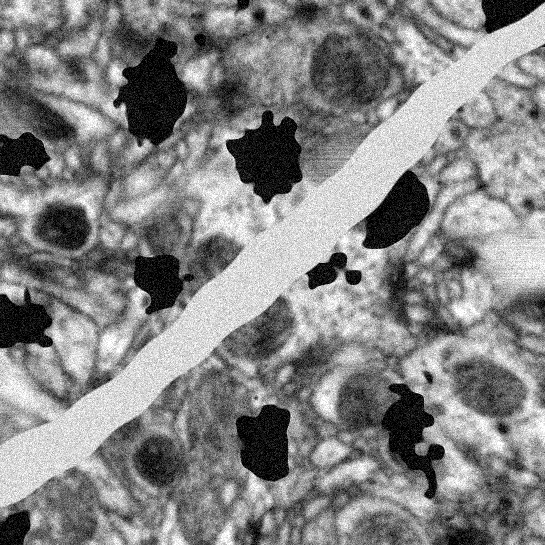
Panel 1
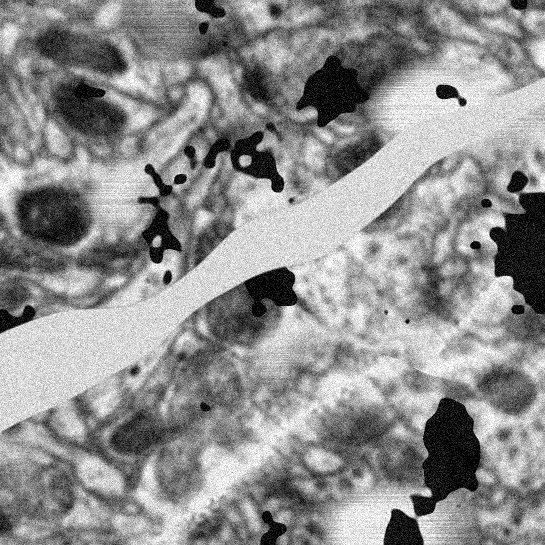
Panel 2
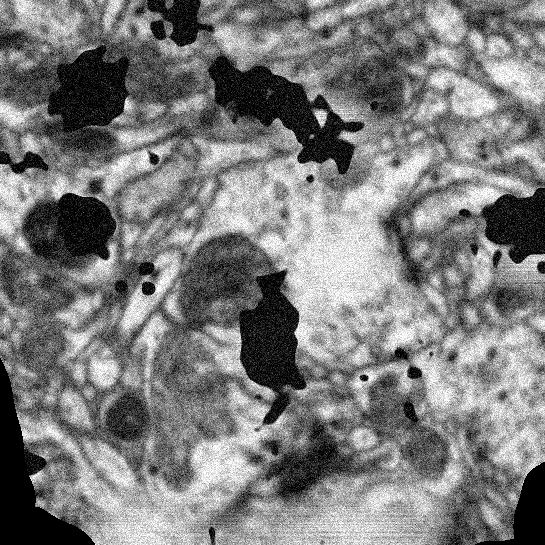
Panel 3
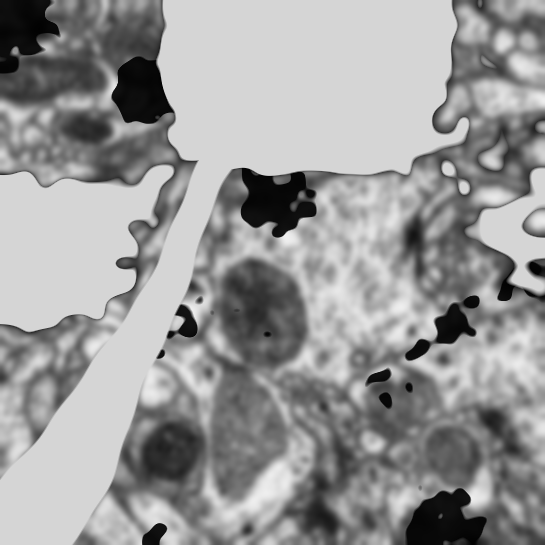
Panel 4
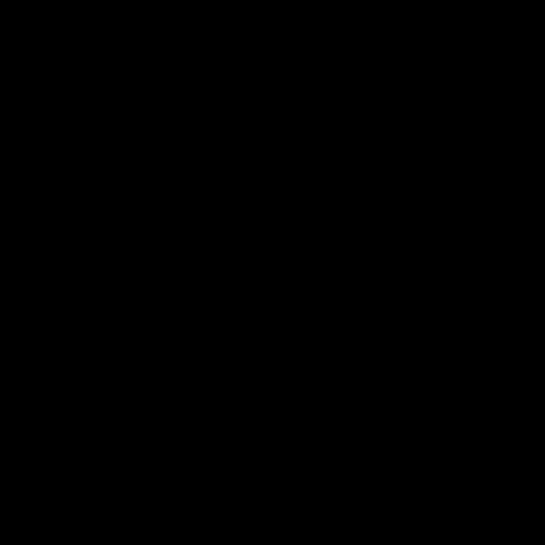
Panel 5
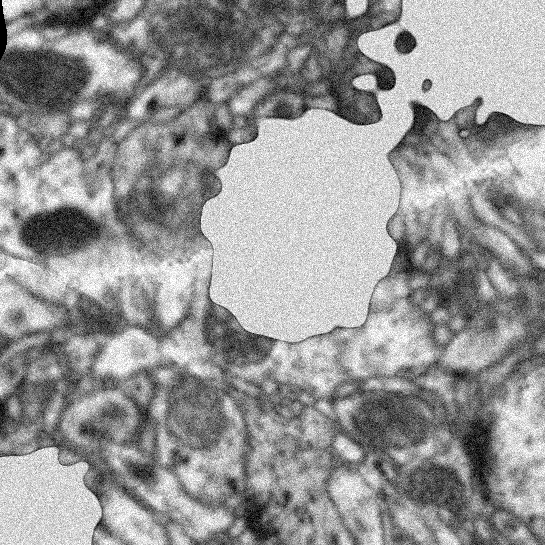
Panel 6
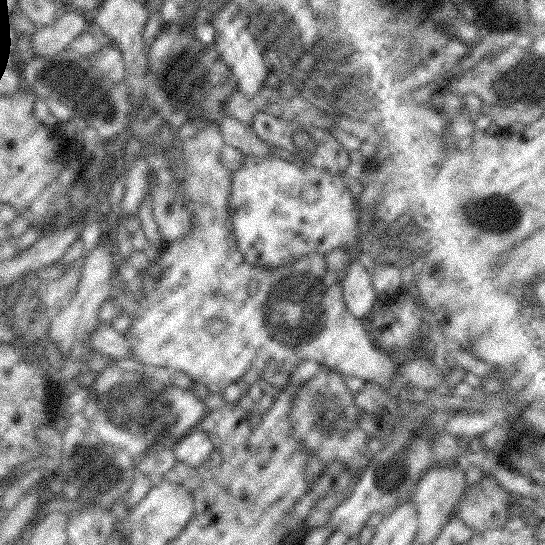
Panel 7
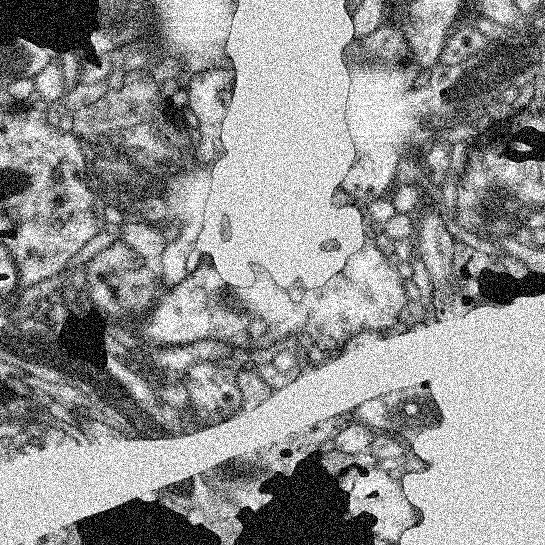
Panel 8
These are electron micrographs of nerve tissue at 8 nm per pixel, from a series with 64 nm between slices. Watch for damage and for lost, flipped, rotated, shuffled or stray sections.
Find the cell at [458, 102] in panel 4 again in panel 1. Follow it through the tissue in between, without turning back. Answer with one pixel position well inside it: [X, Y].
[449, 133]

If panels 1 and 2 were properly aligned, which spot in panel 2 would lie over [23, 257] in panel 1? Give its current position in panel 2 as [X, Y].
[11, 248]

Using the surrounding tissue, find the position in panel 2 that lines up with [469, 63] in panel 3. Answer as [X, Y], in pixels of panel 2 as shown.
[501, 39]

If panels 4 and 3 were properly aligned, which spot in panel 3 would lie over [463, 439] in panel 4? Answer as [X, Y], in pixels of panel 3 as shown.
[445, 441]

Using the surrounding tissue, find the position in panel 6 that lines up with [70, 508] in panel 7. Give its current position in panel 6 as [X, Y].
[440, 525]

